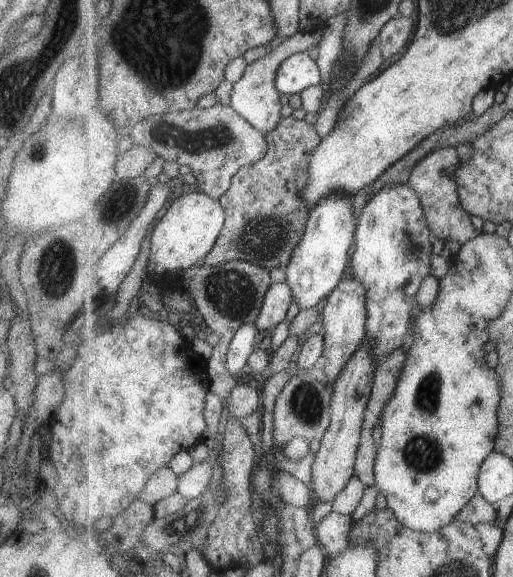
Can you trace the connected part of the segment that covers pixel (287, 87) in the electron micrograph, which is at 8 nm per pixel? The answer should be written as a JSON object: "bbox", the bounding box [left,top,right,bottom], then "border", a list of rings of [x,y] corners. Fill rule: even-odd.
{"bbox":[276,51,322,95],"border":[[[304,51],[294,53],[280,65],[276,84],[280,92],[291,95],[299,94],[305,88],[320,84],[322,79],[319,64]]]}

